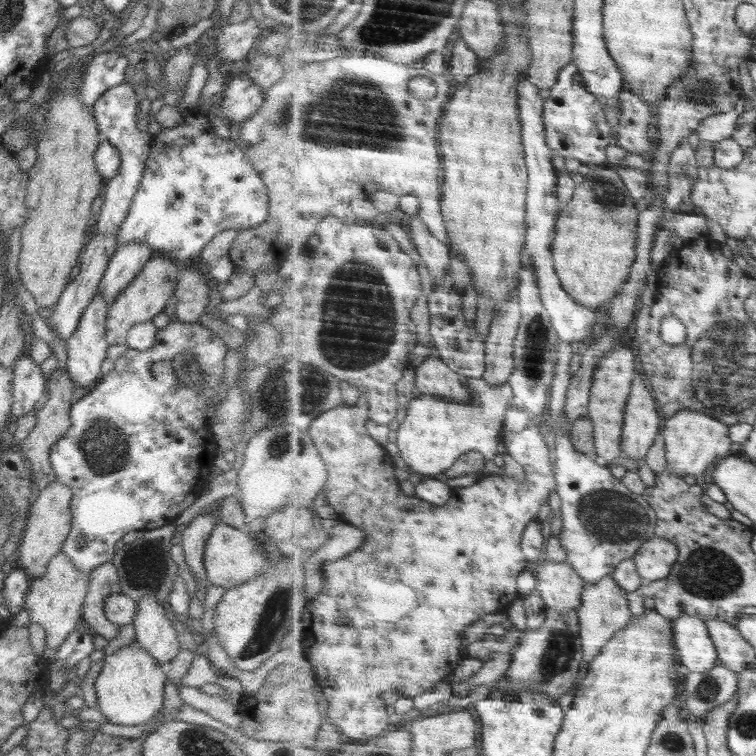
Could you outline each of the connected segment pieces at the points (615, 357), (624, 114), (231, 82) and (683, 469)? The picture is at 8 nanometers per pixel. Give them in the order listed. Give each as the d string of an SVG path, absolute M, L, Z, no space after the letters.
M620 344L610 356L604 356L600 368L595 372L589 416L594 421L596 450L607 465L614 465L622 456L624 442L624 420L627 420L628 403L631 400L636 376L636 354L630 346Z
M626 87L622 91L621 115L619 116L617 145L632 154L650 157L656 144L648 136L650 126L657 121L657 111L651 102L636 96L634 91Z
M248 75L228 76L224 97L216 112L230 123L248 120L264 102L263 91Z
M684 409L676 416L666 418L664 438L667 444L667 459L675 470L674 473L697 475L706 472L712 464L719 464L732 454L734 440L730 436L730 425L705 412L696 409Z

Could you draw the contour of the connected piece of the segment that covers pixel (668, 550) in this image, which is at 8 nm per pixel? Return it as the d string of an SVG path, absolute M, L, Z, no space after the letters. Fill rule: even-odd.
M654 537L637 552L636 559L642 578L649 582L668 579L679 562L680 549L676 542Z

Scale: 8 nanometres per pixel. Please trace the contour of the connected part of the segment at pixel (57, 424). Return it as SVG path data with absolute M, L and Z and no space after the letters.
M56 369L56 371L46 380L46 403L42 408L35 414L37 418L37 424L34 430L30 432L28 438L22 440L18 445L17 450L26 457L29 462L32 471L33 488L35 491L44 488L47 484L50 484L54 479L57 478L52 463L49 459L51 446L56 444L70 428L70 409L74 402L74 391L76 387L75 382L68 376L67 372Z

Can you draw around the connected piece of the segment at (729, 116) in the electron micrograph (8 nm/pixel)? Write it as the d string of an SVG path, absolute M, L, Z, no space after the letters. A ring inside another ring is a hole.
M739 104L736 110L708 117L698 130L701 142L714 145L732 137L744 113L745 110Z

